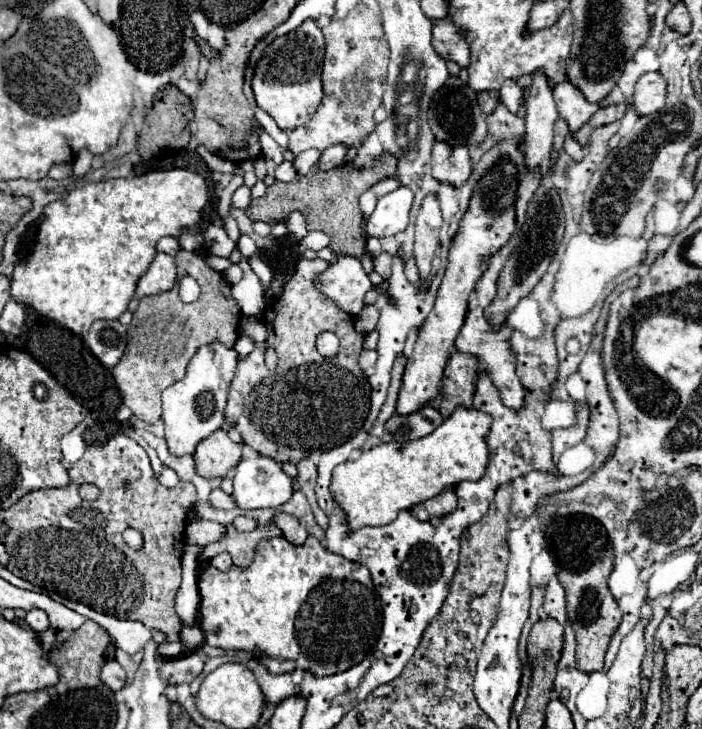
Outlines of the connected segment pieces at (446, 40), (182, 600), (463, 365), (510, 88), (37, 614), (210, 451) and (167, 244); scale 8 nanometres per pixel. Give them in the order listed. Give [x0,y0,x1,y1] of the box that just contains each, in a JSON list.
[[433,18,469,68],[175,544,203,625],[439,352,481,416],[499,80,521,112],[25,610,49,632],[193,428,241,478],[157,236,179,252]]

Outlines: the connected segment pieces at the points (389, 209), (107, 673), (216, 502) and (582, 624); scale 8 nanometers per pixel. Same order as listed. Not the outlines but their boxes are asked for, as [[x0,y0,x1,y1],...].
[[365,186,413,238],[101,660,125,690],[209,488,235,510],[545,514,621,672]]

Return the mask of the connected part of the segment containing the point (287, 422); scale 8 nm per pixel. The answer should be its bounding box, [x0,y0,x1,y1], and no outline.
[225,258,371,462]

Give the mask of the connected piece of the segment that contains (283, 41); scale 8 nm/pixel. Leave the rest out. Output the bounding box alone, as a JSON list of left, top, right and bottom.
[253,20,325,130]

